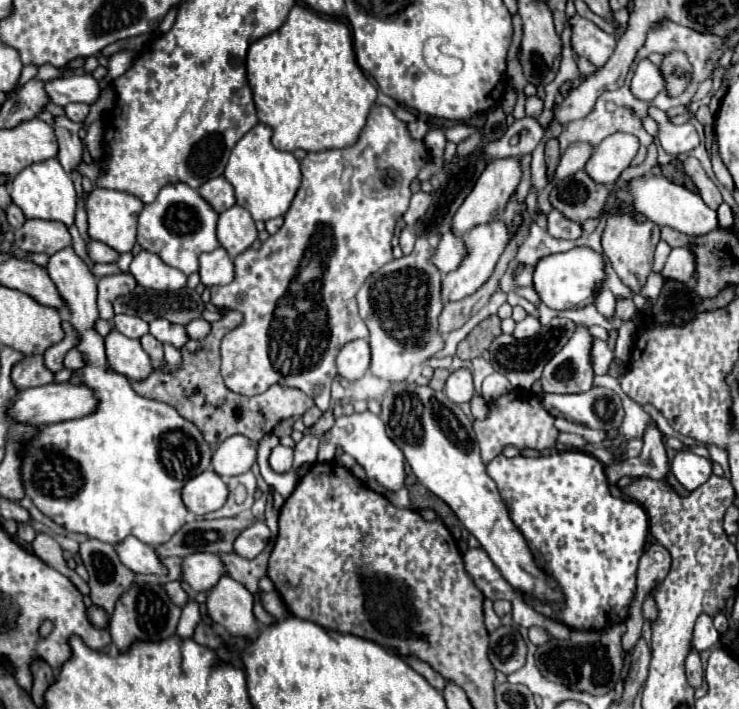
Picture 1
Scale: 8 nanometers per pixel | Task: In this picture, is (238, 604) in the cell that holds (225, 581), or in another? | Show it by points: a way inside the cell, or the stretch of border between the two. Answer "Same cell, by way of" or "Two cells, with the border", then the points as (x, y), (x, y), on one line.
Same cell, by way of (229, 594)

